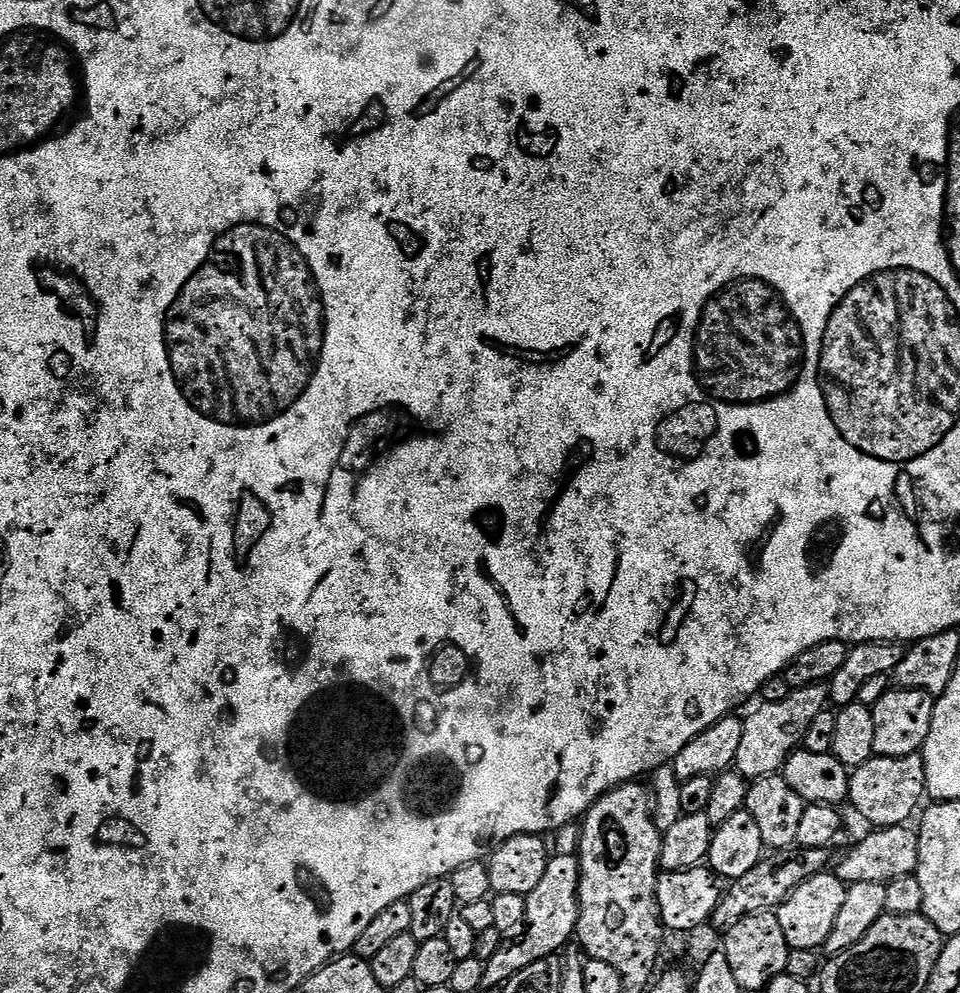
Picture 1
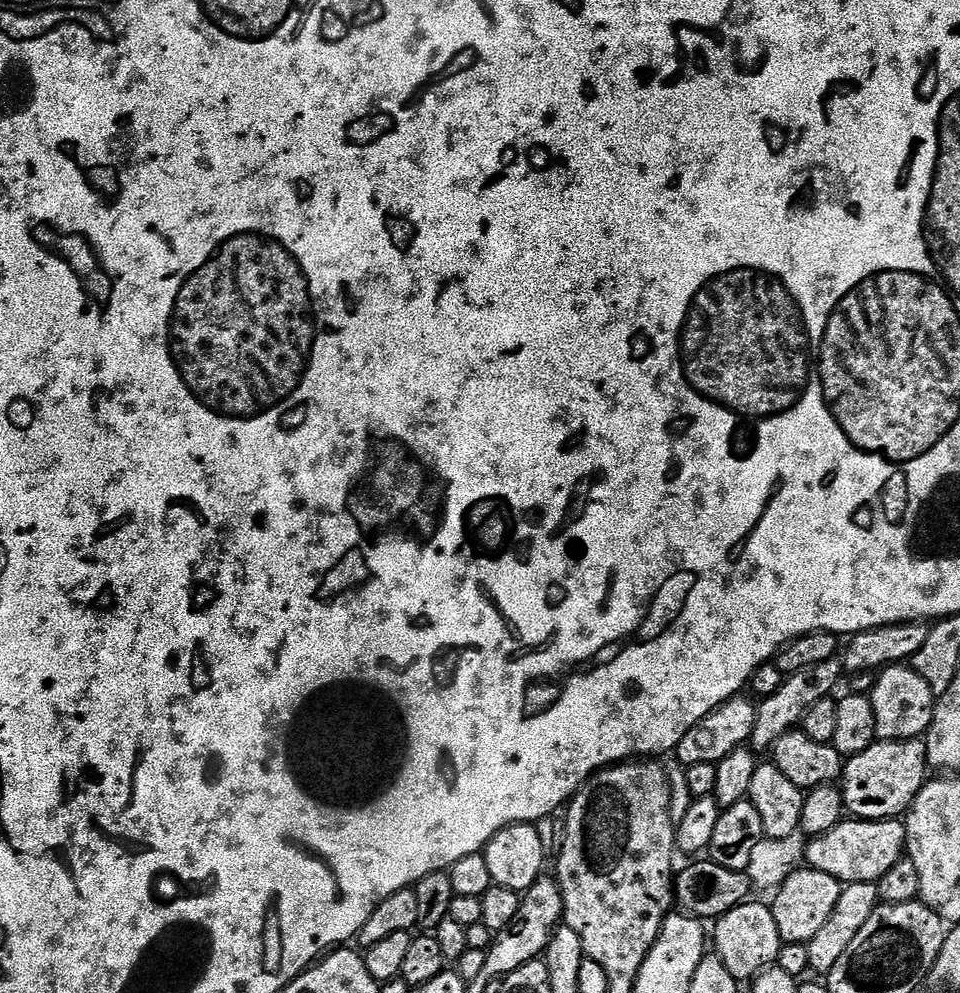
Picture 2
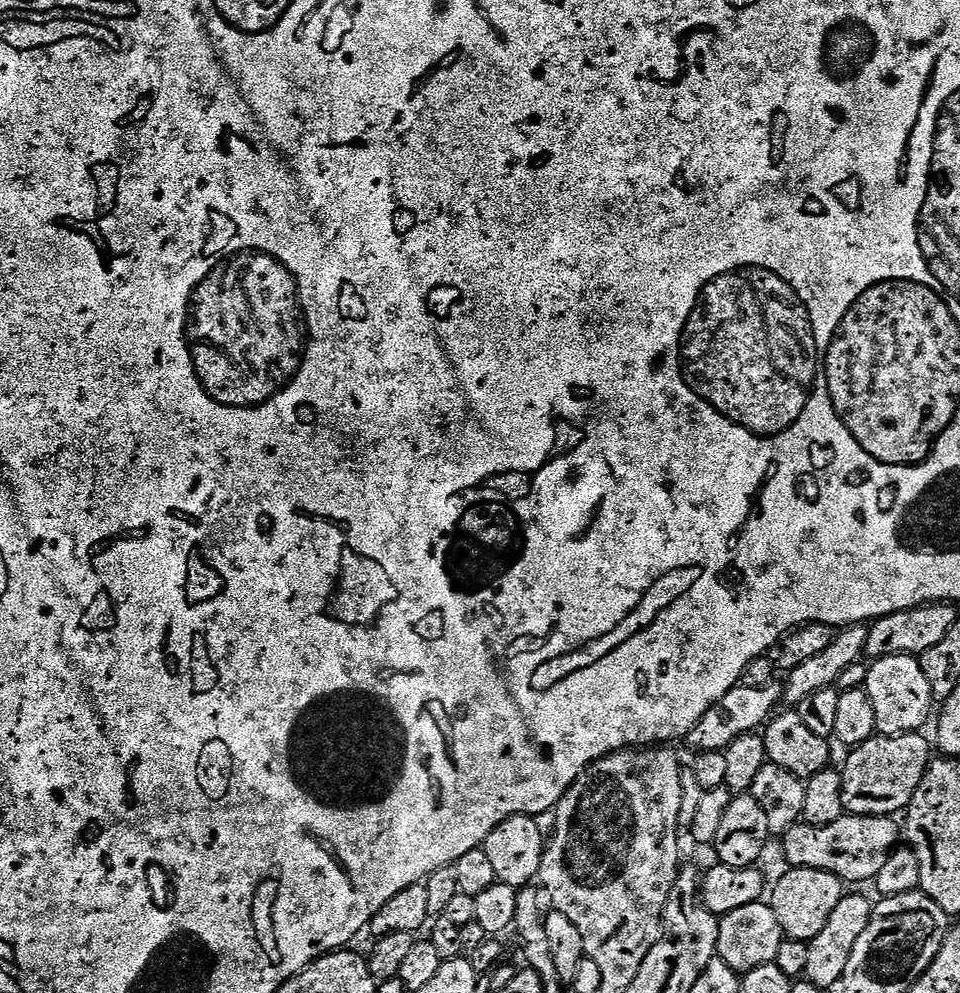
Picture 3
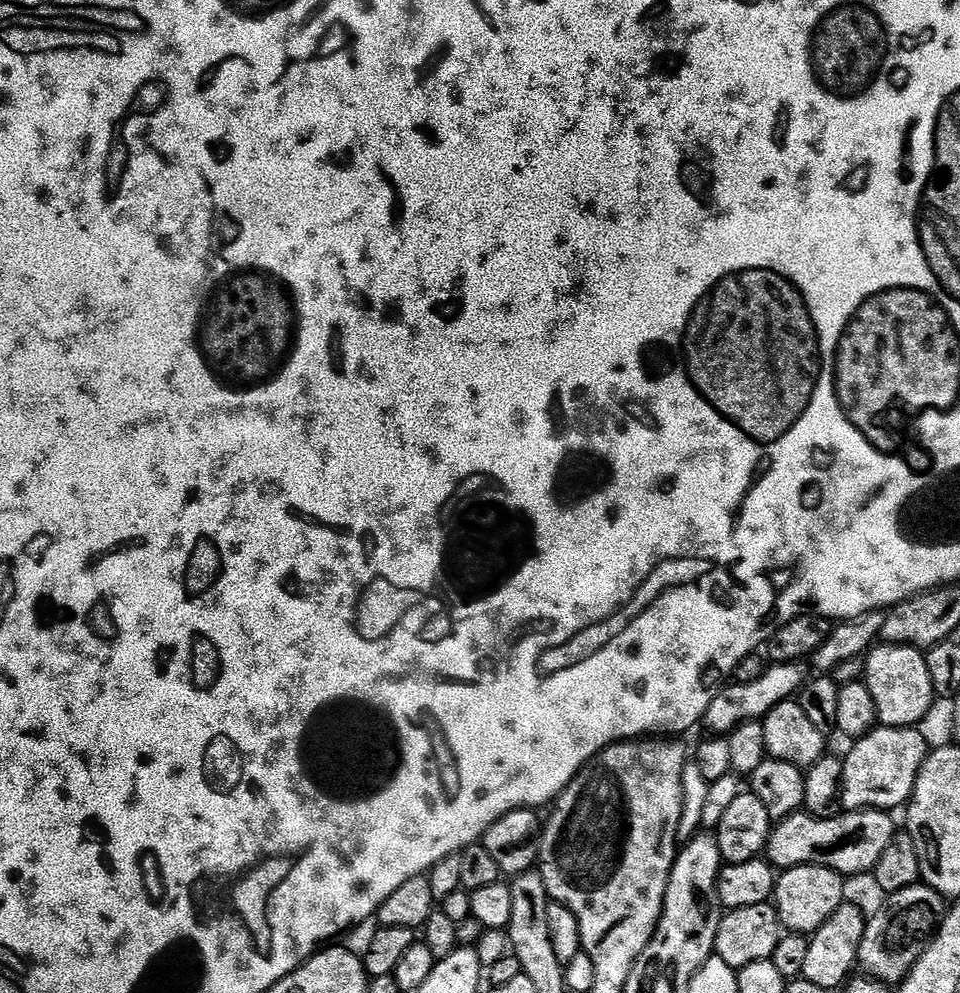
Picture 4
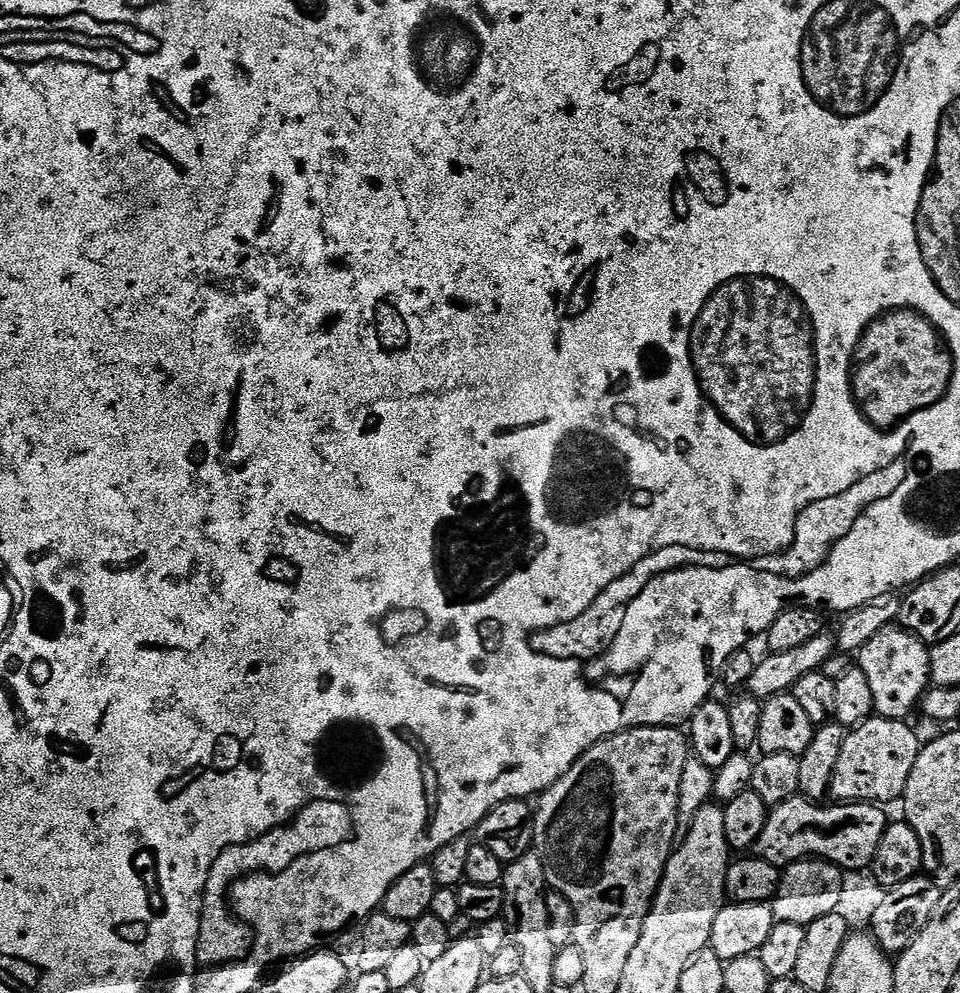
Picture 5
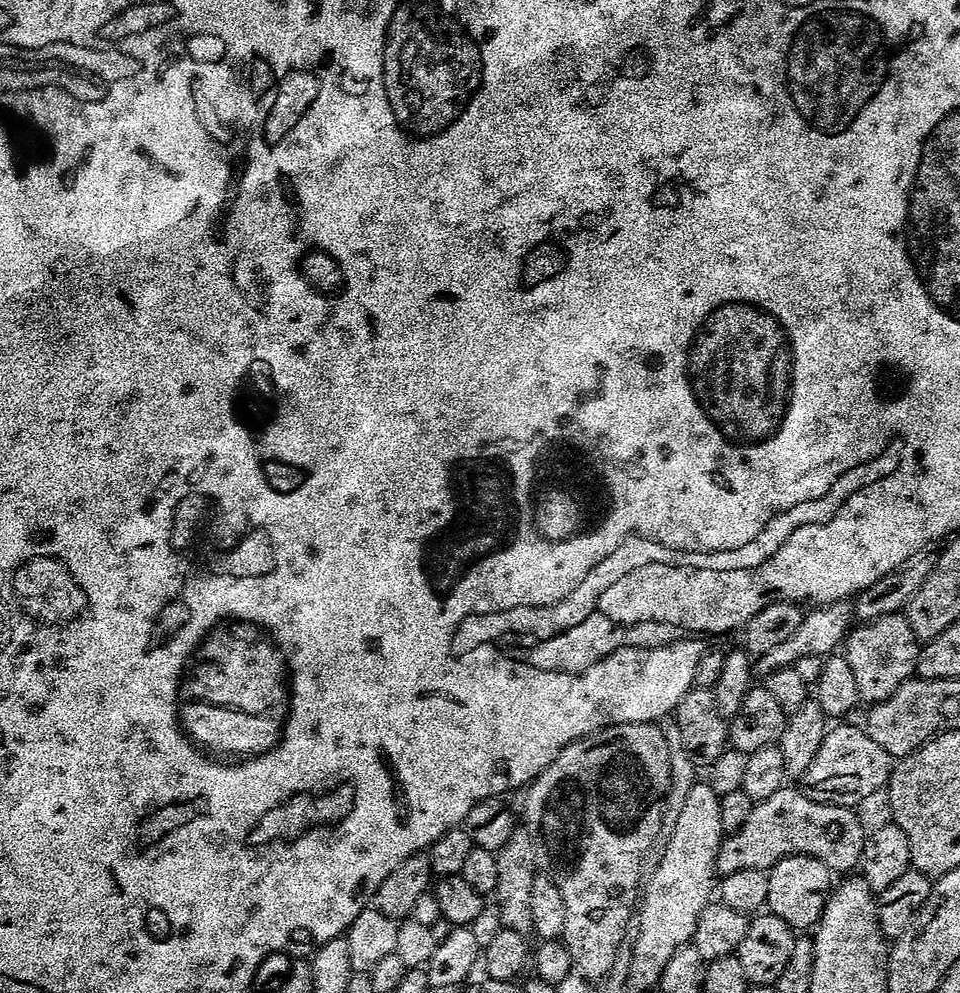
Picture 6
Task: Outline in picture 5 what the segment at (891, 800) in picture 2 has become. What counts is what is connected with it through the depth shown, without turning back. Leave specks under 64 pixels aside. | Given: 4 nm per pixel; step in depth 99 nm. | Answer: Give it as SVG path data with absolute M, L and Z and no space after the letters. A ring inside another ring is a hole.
M869 718L851 729L844 737L842 754L838 754L831 795L840 802L899 801L922 747L922 740L910 725L902 720Z

